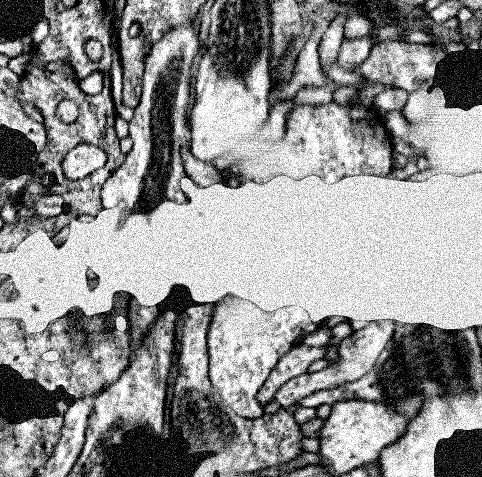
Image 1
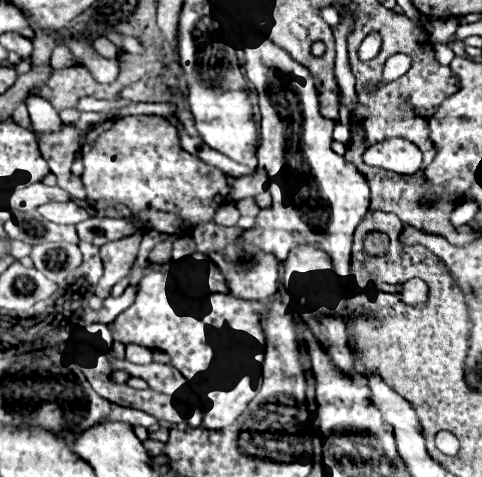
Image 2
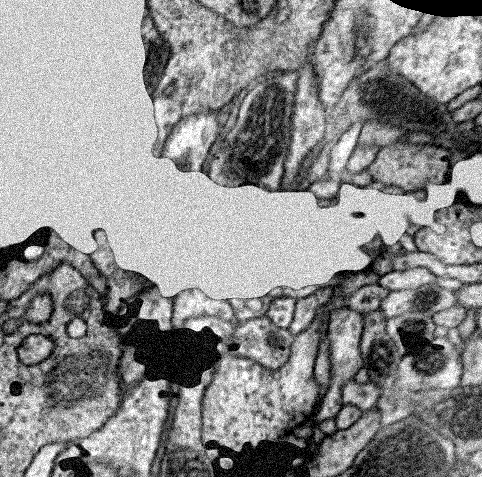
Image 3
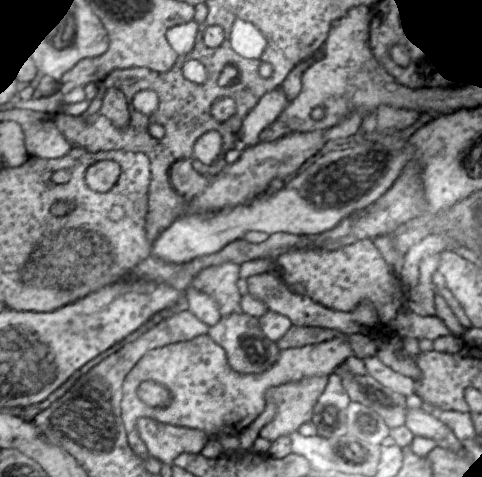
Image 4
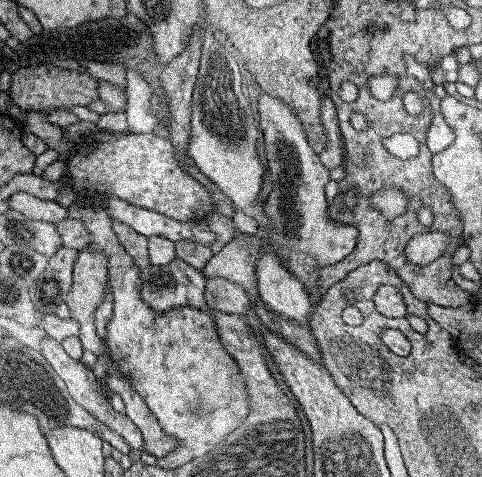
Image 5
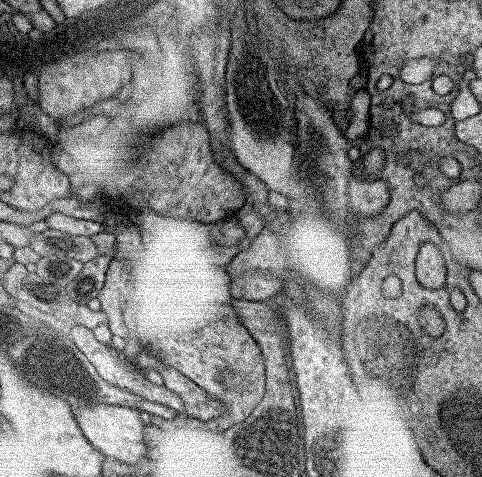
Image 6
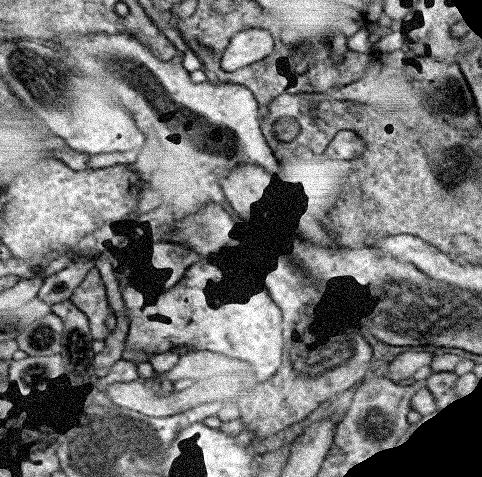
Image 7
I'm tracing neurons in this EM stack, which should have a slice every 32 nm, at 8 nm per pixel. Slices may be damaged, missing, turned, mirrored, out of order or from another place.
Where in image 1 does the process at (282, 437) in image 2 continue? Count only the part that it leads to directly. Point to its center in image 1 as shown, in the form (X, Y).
(204, 439)

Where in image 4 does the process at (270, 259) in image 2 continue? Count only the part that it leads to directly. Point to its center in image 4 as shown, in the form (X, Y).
(200, 304)

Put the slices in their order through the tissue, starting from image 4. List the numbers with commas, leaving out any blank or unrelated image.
4, 6, 5, 3, 1, 7, 2

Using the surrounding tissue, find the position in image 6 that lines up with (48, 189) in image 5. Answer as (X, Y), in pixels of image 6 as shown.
(82, 210)

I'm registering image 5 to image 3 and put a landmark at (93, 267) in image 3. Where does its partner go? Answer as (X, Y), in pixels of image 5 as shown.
(343, 263)

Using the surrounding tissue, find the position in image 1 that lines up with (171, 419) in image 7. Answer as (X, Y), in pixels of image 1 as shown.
(355, 385)

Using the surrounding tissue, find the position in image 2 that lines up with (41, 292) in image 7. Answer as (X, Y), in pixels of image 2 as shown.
(82, 224)

